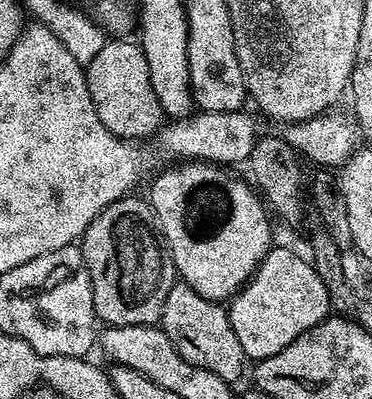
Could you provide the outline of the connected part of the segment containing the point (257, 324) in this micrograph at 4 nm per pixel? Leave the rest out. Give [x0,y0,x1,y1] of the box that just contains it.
[227,245,331,360]

